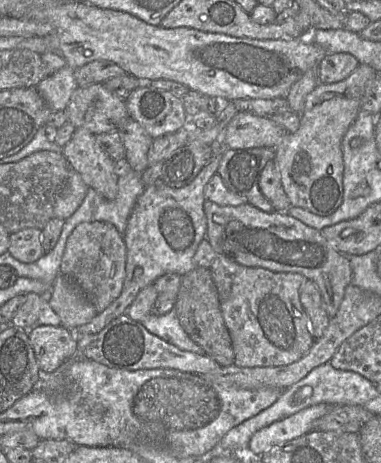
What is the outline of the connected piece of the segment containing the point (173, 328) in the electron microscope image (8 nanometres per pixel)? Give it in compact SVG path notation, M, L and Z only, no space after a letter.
M174 307L163 315L150 313L140 323L150 333L182 350L205 354L203 349L182 328Z

